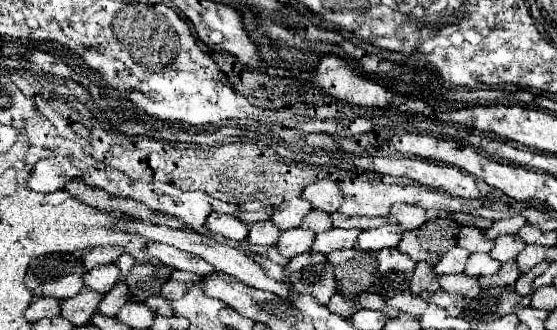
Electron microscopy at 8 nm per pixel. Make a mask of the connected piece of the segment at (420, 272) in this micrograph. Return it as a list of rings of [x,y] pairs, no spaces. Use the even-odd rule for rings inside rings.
[[[419,263],[413,273],[413,279],[411,279],[411,293],[421,295],[423,291],[437,291],[437,289],[441,289],[441,287],[439,287],[437,275],[433,273],[433,265]]]

